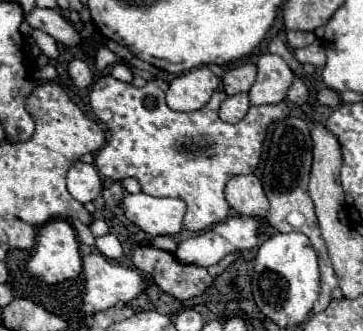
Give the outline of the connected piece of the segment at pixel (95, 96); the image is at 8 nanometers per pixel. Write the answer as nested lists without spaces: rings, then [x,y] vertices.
[[[103,76],[93,84],[89,104],[93,114],[107,124],[111,132],[109,144],[95,154],[95,168],[111,178],[137,178],[141,190],[149,196],[177,196],[185,200],[187,214],[183,226],[191,232],[201,232],[211,224],[223,222],[229,216],[225,200],[225,184],[239,174],[251,174],[263,150],[269,124],[289,114],[285,102],[273,106],[251,106],[247,116],[237,124],[227,124],[219,118],[219,106],[225,92],[215,92],[211,100],[195,112],[173,112],[165,104],[165,80],[151,80],[143,88]]]

